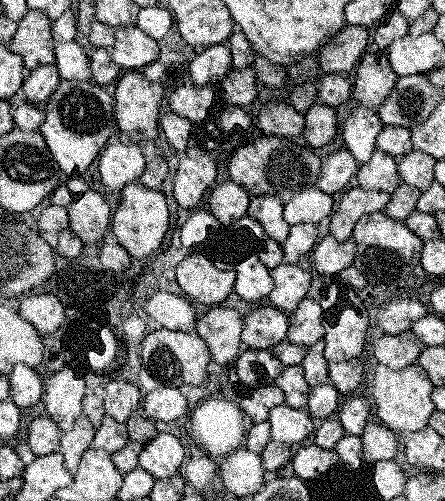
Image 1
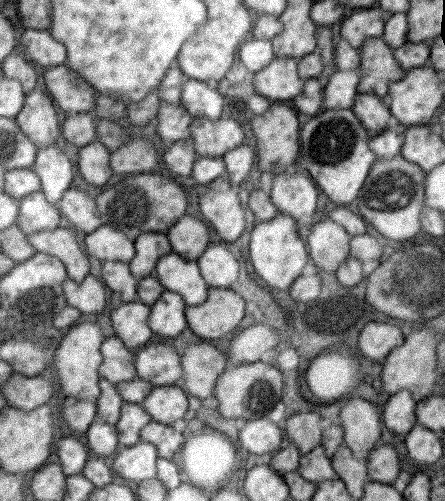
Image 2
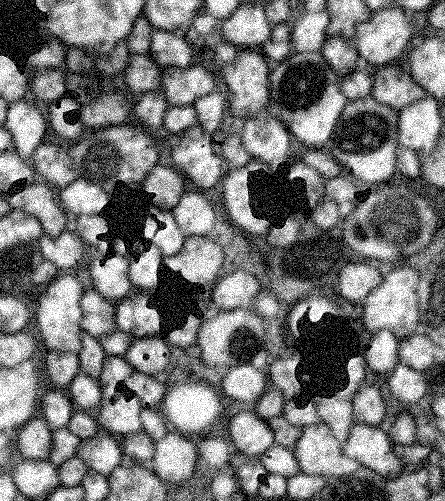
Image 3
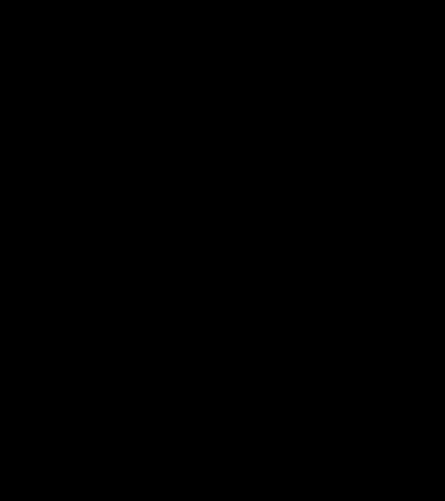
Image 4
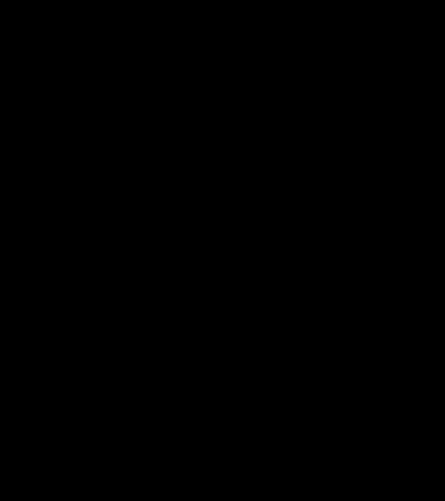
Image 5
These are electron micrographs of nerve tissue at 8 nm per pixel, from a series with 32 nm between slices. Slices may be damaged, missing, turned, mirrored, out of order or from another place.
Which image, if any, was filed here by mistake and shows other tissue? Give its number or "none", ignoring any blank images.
none

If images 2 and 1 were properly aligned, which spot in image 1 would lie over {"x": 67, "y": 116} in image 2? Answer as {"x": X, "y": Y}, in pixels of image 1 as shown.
{"x": 345, "y": 76}

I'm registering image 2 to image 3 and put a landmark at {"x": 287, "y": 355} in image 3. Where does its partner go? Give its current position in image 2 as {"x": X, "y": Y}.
{"x": 305, "y": 410}

